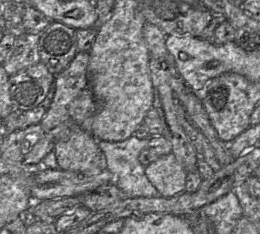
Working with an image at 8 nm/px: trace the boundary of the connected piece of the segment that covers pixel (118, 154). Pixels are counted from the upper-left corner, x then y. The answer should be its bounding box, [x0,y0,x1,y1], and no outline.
[98,135,160,197]

